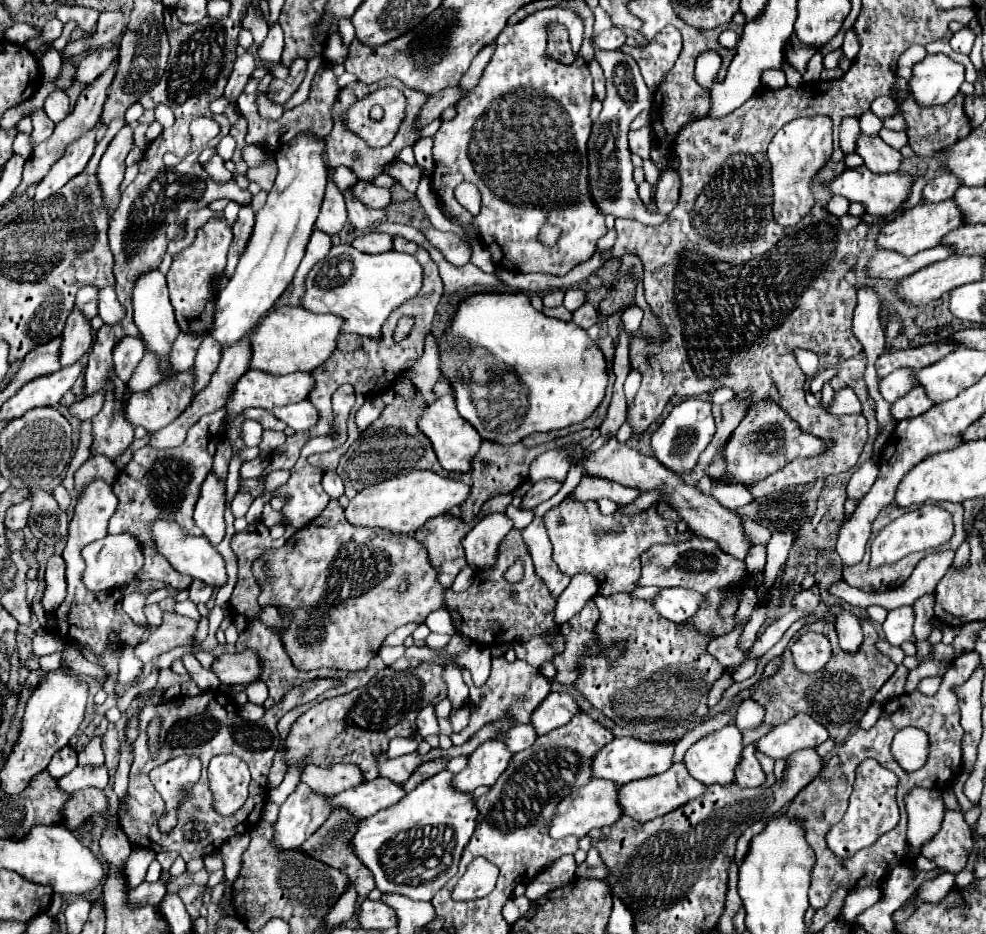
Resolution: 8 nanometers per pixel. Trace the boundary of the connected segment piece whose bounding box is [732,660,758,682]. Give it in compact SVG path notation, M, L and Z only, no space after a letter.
M751 660L743 664L732 676L734 682L742 682L752 677L756 671L758 660Z

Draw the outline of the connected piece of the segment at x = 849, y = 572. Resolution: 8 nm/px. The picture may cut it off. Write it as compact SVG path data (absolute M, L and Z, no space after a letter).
M870 547L862 559L862 563L854 565L854 567L844 567L842 569L842 577L850 579L852 587L860 587L860 589L874 589L874 591L888 591L888 589L896 589L900 587L914 571L916 563L926 555L926 553L912 553L904 559L900 559L898 563L892 565L882 565L882 567L870 567Z

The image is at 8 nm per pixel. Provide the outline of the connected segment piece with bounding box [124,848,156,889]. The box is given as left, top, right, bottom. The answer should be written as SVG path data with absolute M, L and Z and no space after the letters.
M138 848L138 853L134 851L130 855L130 859L126 861L126 867L124 867L124 873L126 873L126 879L128 879L128 887L132 889L134 885L140 885L144 881L144 875L146 875L146 869L148 865L155 859L156 852L152 849Z

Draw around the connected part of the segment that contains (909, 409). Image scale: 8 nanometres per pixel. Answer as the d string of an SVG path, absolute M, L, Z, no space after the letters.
M914 387L912 393L904 395L902 399L898 399L896 403L892 403L892 415L896 421L906 419L906 417L914 417L914 415L922 415L926 413L934 403L930 401L930 397L926 395L926 391L922 387Z

